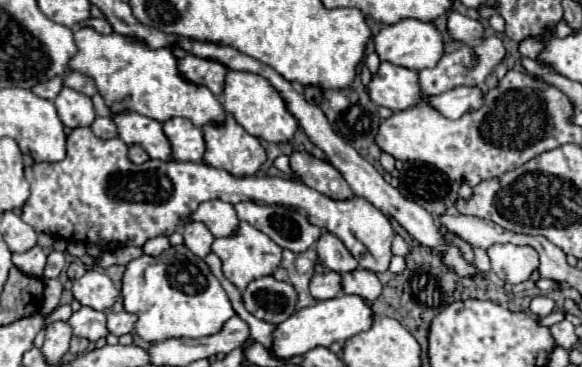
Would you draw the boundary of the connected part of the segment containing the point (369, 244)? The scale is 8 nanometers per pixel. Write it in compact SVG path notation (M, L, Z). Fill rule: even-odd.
M75 128L67 136L67 158L63 162L41 162L35 166L25 168L25 176L31 184L31 196L29 202L23 206L23 220L31 224L37 232L47 232L51 236L61 236L63 240L71 242L83 242L83 238L89 244L99 246L101 250L115 250L123 246L143 246L147 238L155 236L169 236L177 230L177 226L185 224L187 216L205 200L219 198L223 202L243 202L251 200L255 204L271 204L271 206L283 206L291 208L299 214L303 214L311 224L325 228L327 232L335 234L345 248L351 252L351 256L359 262L361 268L369 272L385 272L389 268L391 260L391 242L393 242L393 228L385 214L377 210L371 202L355 196L351 200L331 200L317 190L287 178L269 178L269 176L249 176L249 178L235 178L225 170L211 168L203 162L163 162L163 160L149 160L141 166L135 166L127 158L127 146L119 138L101 140L97 138L91 128Z

